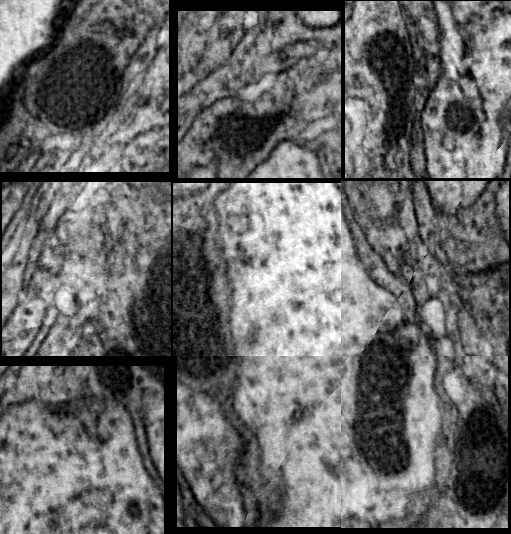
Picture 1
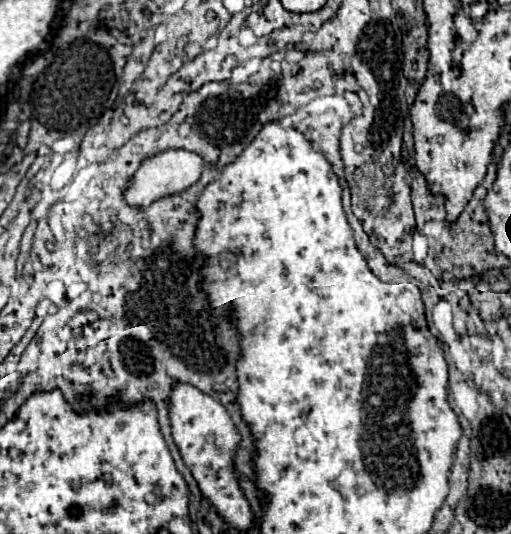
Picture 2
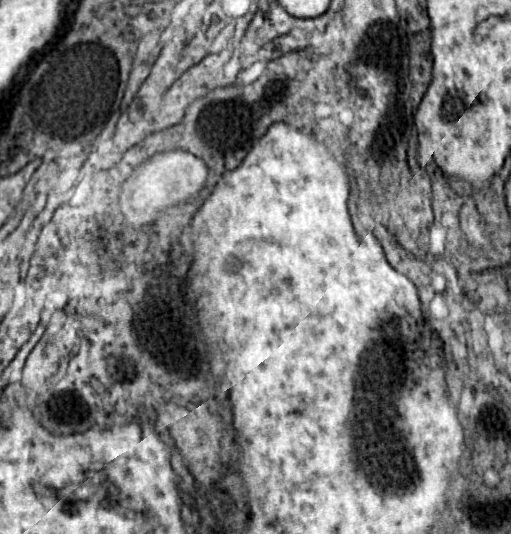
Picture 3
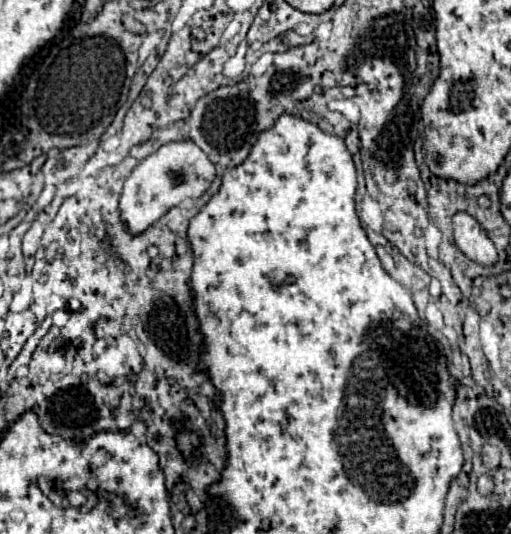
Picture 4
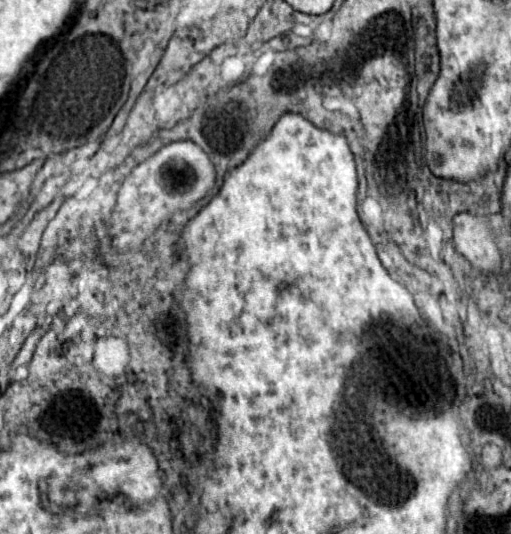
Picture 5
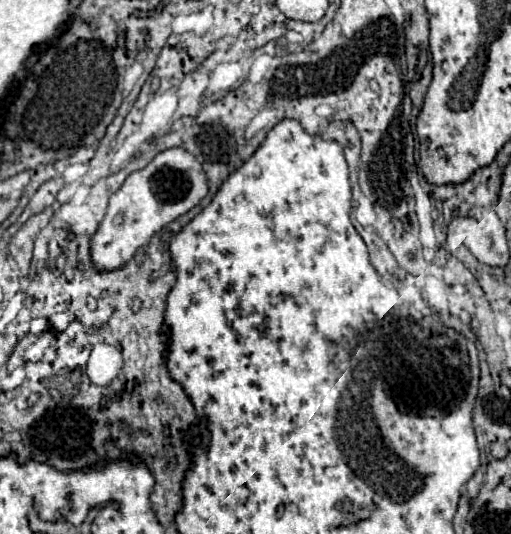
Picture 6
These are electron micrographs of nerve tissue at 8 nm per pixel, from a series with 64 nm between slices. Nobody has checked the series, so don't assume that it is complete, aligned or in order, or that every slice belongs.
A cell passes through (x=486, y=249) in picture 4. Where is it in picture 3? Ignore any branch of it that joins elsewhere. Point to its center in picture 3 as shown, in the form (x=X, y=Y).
(x=469, y=218)

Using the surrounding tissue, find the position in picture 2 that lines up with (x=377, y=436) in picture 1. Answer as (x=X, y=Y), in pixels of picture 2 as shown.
(x=387, y=448)

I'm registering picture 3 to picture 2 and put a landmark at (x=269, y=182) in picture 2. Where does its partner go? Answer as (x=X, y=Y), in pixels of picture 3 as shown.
(x=274, y=186)

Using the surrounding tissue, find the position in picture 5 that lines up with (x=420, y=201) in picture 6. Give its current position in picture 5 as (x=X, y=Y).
(x=427, y=194)

